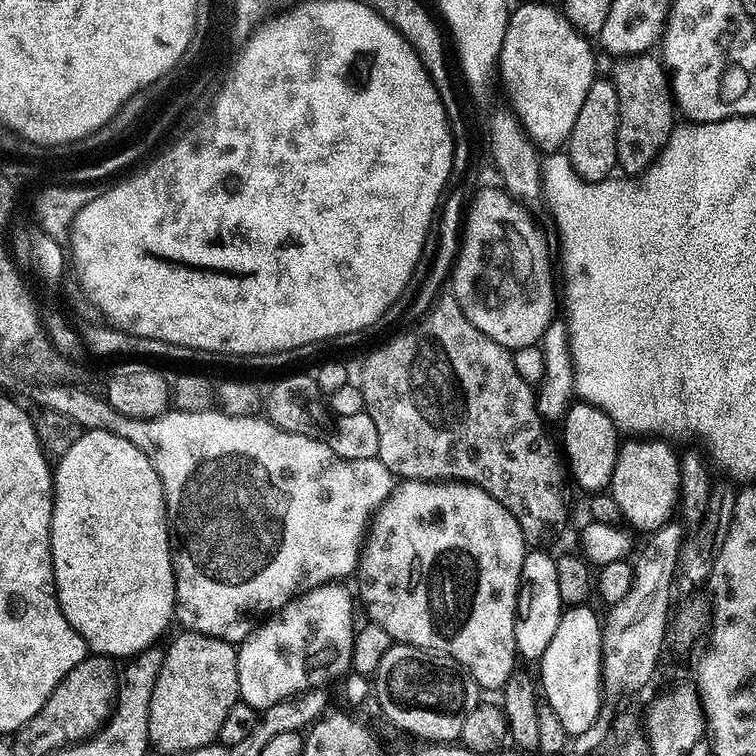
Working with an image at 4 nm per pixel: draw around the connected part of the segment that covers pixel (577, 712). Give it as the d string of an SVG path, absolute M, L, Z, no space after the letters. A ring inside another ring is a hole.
M588 604L565 607L558 630L546 654L538 662L538 684L543 699L548 699L550 712L558 716L569 737L589 730L602 715L601 656L603 654L602 620Z

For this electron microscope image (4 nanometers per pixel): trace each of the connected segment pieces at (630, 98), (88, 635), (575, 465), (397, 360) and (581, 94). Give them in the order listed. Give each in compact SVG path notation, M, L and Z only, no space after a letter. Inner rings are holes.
M654 56L627 57L612 74L618 90L617 167L625 177L638 178L650 170L674 131L676 110L670 92L670 78L663 63Z
M89 428L81 431L78 442L74 442L74 446L70 446L70 450L66 450L66 454L62 454L58 457L54 464L54 495L52 498L50 546L52 547L52 565L54 566L56 597L62 606L62 614L66 614L66 622L70 622L70 626L74 626L74 630L78 630L80 637L86 641L89 649L91 649L97 657L108 658L104 656L124 656L123 658L131 658L136 656L142 650L153 647L153 645L159 641L156 639L158 639L160 634L167 628L168 623L173 623L176 615L176 579L174 578L174 570L172 569L172 538L168 530L168 511L166 510L166 502L164 501L164 491L162 490L162 482L158 478L154 466L150 466L150 458L146 458L146 454L142 454L142 450L138 450L138 446L134 446L134 442L126 442L126 438L118 438L118 434L110 434L106 430L94 430L93 428Z
M576 402L562 417L564 424L564 452L568 455L568 468L572 476L588 494L603 493L611 485L616 459L622 443L615 422L592 404Z
M444 294L436 300L426 316L416 324L409 332L396 336L393 340L385 342L381 348L376 348L364 360L364 369L360 372L358 383L364 399L364 411L374 418L374 426L378 426L378 458L392 471L393 477L406 480L429 480L431 482L463 482L473 484L490 494L490 498L498 498L510 514L522 526L522 538L525 545L532 550L544 550L549 547L548 543L560 532L564 524L566 512L564 510L564 498L560 494L560 476L556 473L556 460L552 457L552 448L548 442L548 436L544 433L546 427L540 412L536 409L536 392L533 385L527 384L514 370L512 352L504 348L494 338L486 338L466 314L462 314L462 306L450 294Z
M520 4L510 11L499 67L512 95L511 107L537 149L560 150L568 143L578 110L586 102L586 90L598 76L596 56L588 44L589 37L583 36L559 7Z

